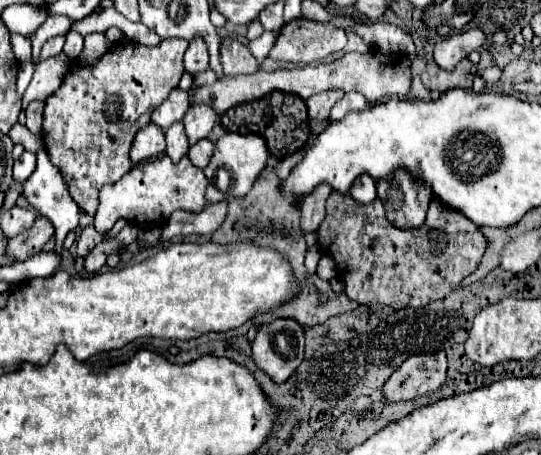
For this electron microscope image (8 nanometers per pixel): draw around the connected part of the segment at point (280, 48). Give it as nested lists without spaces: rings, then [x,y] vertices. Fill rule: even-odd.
[[[304,17],[286,23],[277,35],[269,57],[284,62],[312,64],[344,50],[346,32]]]

